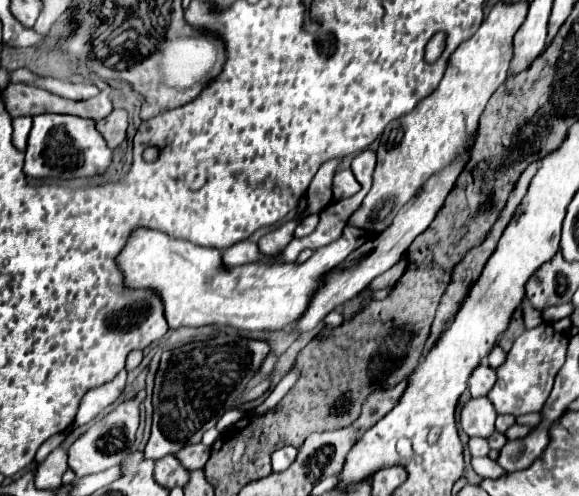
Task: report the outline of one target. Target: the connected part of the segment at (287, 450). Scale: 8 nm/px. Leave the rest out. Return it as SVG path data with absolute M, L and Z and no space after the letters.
M284 446L284 448L278 448L274 454L272 454L272 470L274 472L282 472L286 470L294 458L296 458L296 448L294 446Z

